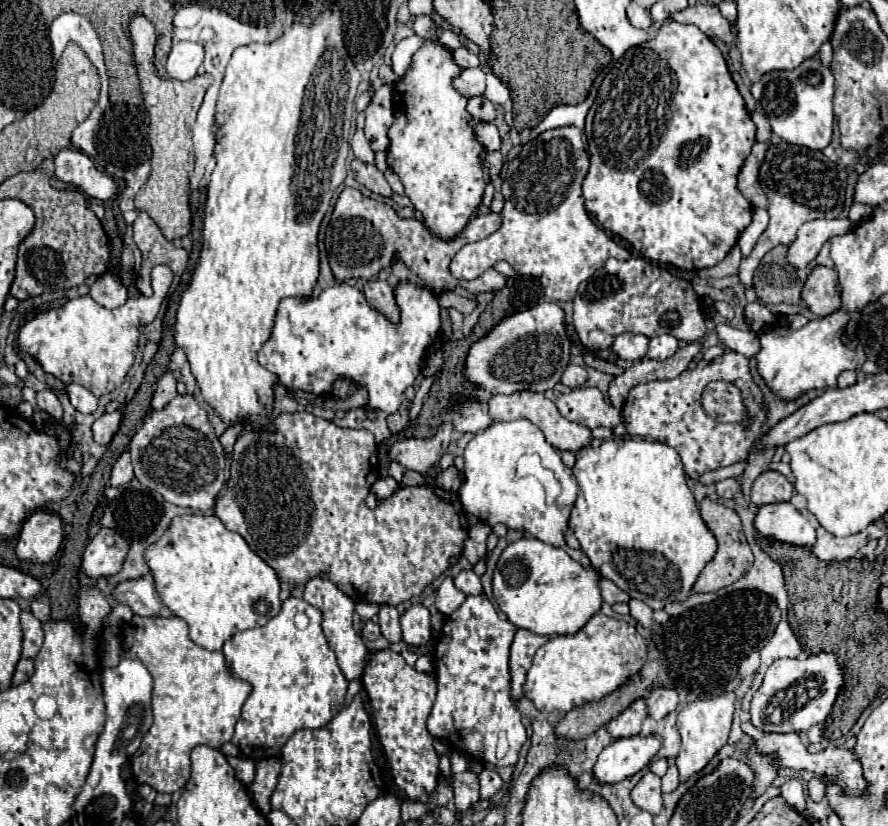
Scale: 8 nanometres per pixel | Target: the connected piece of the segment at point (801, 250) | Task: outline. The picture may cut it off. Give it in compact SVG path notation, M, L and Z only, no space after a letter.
M848 219L808 221L798 229L796 241L788 247L788 261L796 269L808 267L818 257L826 241L830 241L836 235L846 235L850 229L852 229L852 223Z

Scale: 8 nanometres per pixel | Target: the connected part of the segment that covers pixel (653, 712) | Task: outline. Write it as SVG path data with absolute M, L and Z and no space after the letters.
M658 687L654 689L648 699L648 715L654 719L662 719L666 717L666 713L674 711L678 705L678 691L676 689L666 689L666 687Z

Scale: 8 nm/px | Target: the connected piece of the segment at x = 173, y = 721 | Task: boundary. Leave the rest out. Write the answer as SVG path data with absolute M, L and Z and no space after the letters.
M138 617L124 627L124 657L138 657L154 677L154 693L152 693L152 709L154 709L154 725L148 735L142 739L138 755L132 757L132 771L138 783L146 783L154 787L158 793L174 793L184 789L190 781L190 751L196 745L206 745L212 749L220 749L234 735L234 725L240 719L242 705L246 703L252 685L240 677L234 677L226 657L216 651L208 651L198 647L188 637L188 625L180 617Z

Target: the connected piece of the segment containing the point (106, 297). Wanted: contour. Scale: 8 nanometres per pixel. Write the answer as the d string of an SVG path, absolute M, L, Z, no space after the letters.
M104 273L100 275L92 287L90 287L90 297L94 301L98 301L100 305L108 307L108 309L114 309L114 307L120 307L126 303L128 295L126 295L126 287L120 283L120 279L112 273Z

